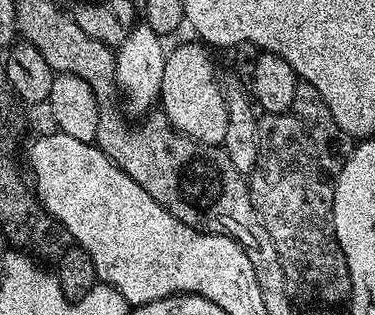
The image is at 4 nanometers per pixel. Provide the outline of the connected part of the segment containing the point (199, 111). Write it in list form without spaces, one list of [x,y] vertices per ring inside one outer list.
[[[193,41],[166,52],[159,105],[168,121],[183,135],[204,145],[224,146],[227,135],[225,90],[213,66],[213,57],[209,54],[212,52],[204,44]]]

